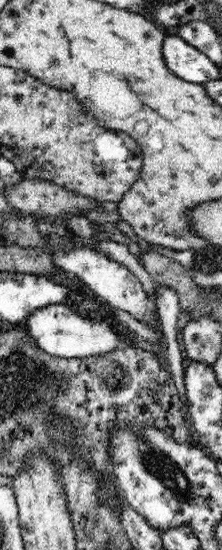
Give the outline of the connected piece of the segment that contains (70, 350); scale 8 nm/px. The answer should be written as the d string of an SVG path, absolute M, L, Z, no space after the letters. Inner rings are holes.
M65 304L45 306L25 321L31 327L31 334L36 338L37 344L43 350L47 350L47 354L79 360L79 358L111 352L119 346L119 334L106 321L84 318L75 312L74 308L68 308Z

